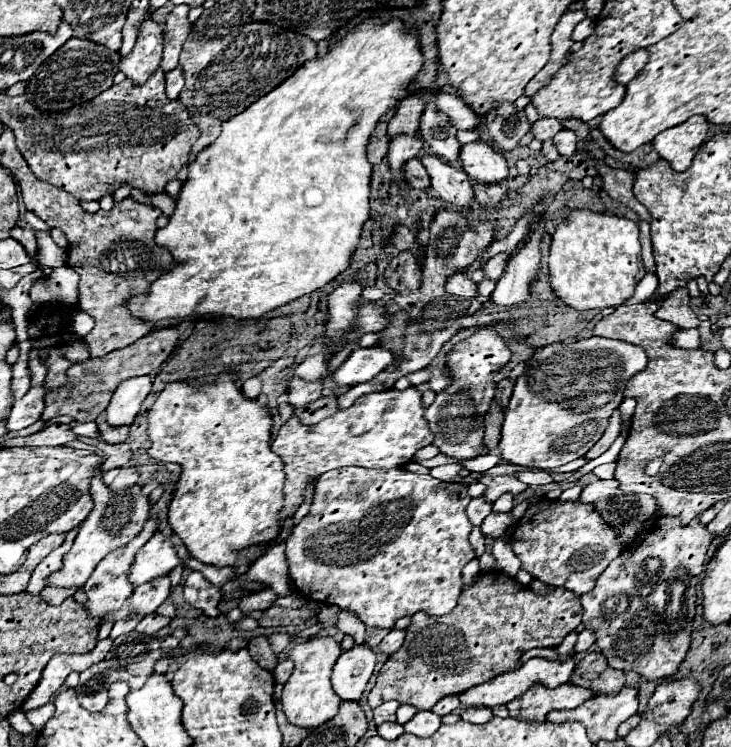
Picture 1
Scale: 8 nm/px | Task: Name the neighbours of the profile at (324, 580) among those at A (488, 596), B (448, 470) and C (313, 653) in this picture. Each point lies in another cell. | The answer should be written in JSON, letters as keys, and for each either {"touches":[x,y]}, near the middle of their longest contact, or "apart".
{"A":{"touches":[440,614]},"B":{"touches":[443,482]},"C":"apart"}

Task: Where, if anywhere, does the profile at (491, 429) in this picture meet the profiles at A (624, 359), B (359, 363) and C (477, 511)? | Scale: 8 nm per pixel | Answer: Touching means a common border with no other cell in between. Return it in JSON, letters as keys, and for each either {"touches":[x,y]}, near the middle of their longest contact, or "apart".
{"A":{"touches":[501,429]},"B":"apart","C":"apart"}

